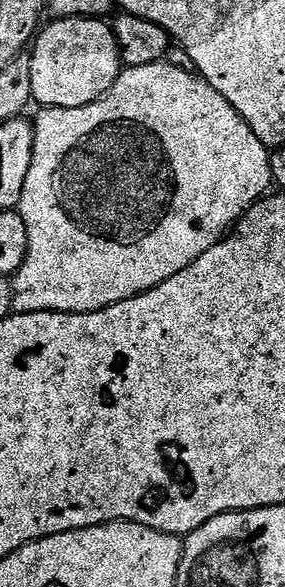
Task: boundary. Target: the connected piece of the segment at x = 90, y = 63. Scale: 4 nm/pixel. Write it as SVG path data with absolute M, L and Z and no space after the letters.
M82 16L56 18L51 22L53 24L48 29L45 27L35 37L30 48L33 101L46 108L77 108L93 104L112 89L122 71L112 24L100 18Z

